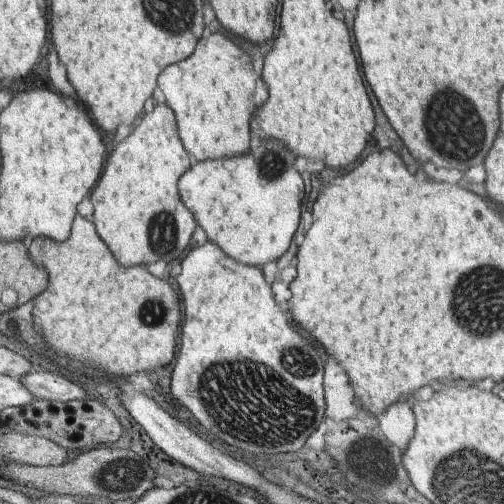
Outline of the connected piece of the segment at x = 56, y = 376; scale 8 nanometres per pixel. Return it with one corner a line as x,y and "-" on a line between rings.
29,372
18,380
30,390
36,399
66,402
87,397
82,388
66,380
59,373

